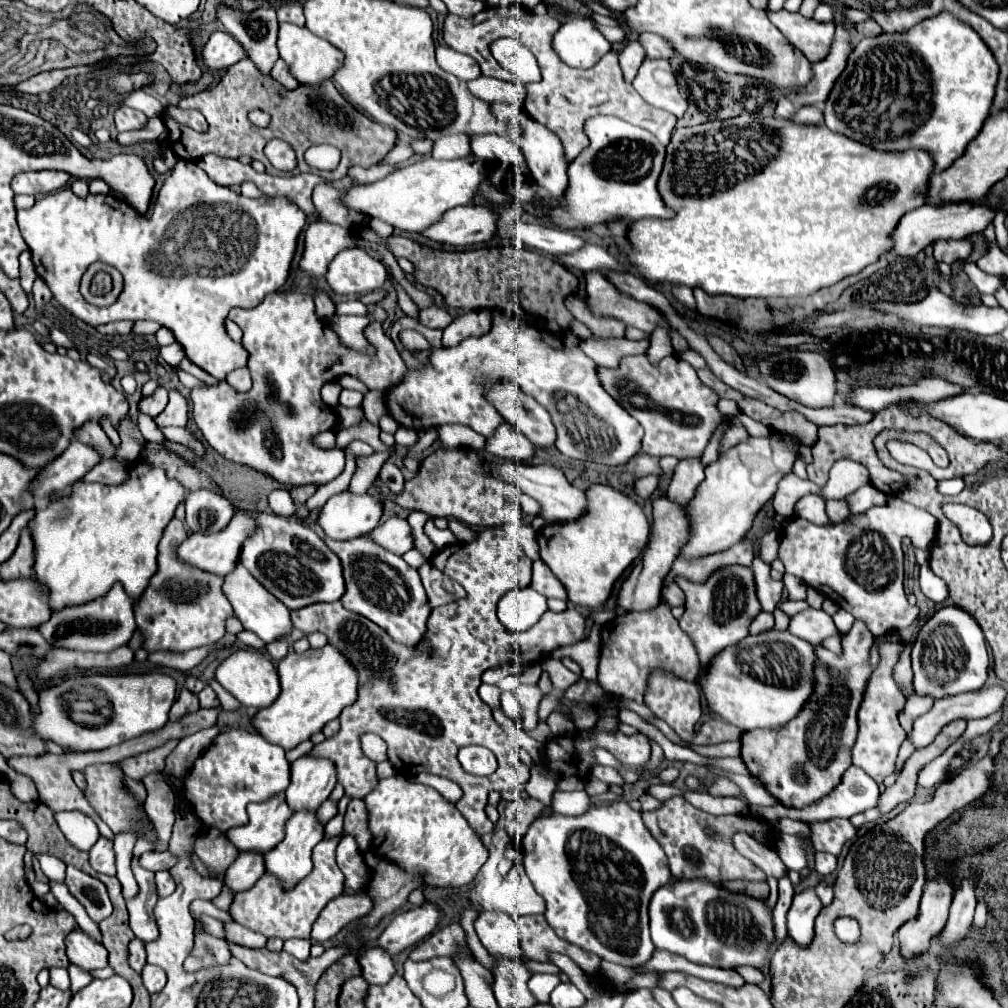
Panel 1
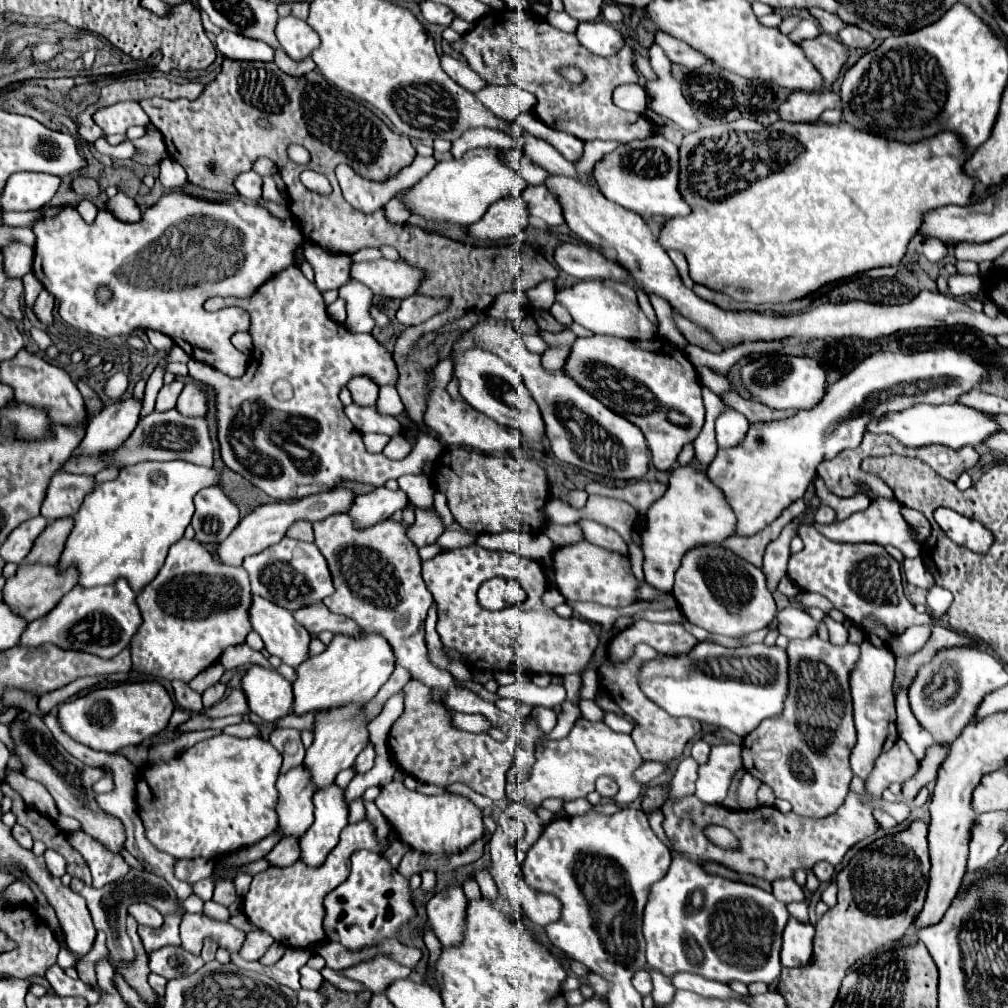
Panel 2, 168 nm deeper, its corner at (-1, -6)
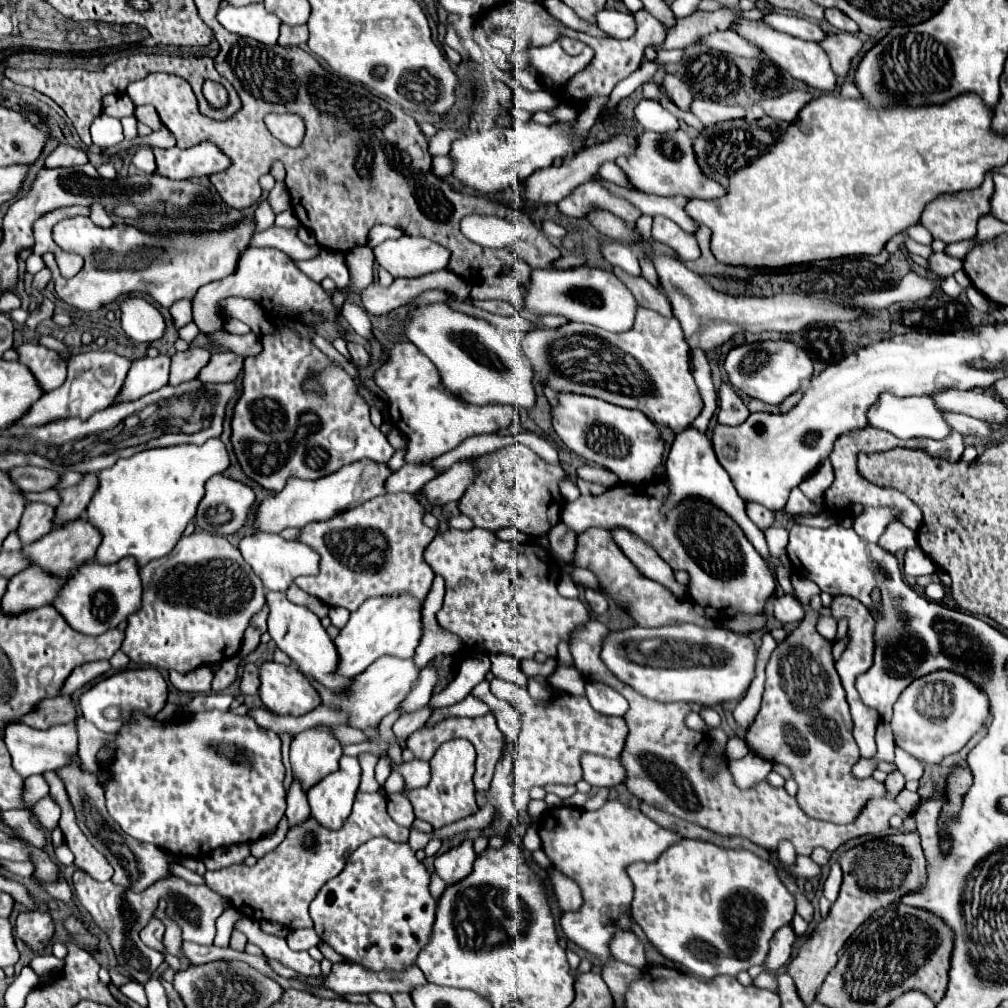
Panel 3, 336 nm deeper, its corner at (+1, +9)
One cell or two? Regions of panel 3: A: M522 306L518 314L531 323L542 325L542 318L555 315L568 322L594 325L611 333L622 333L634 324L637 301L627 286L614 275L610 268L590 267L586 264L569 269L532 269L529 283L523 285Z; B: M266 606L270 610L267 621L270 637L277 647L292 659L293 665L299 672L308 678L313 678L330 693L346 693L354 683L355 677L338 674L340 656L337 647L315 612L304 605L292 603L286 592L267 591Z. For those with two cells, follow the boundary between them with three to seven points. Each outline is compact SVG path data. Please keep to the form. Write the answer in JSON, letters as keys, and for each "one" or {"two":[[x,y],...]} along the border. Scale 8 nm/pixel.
{"A":"one","B":"one"}

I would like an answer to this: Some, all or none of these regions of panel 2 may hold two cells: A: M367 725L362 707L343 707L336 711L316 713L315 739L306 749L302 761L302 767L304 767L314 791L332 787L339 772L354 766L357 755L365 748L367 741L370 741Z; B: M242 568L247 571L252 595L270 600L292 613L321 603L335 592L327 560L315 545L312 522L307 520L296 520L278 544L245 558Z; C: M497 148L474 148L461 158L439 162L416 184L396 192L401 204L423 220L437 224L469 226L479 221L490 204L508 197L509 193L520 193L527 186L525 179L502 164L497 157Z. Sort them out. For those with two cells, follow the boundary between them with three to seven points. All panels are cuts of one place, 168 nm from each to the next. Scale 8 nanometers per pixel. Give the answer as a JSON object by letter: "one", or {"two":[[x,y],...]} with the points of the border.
{"A":"one","B":{"two":[[286,535],[300,539],[313,543]]},"C":"one"}

